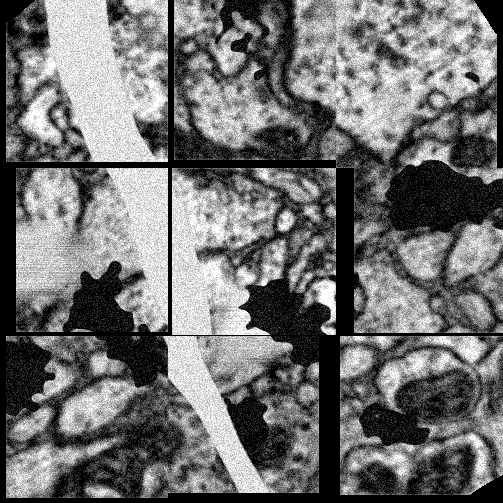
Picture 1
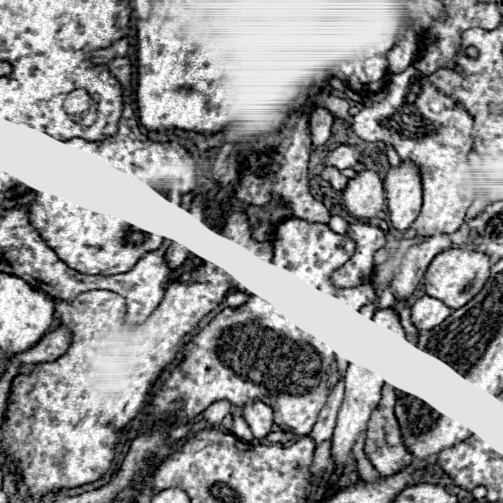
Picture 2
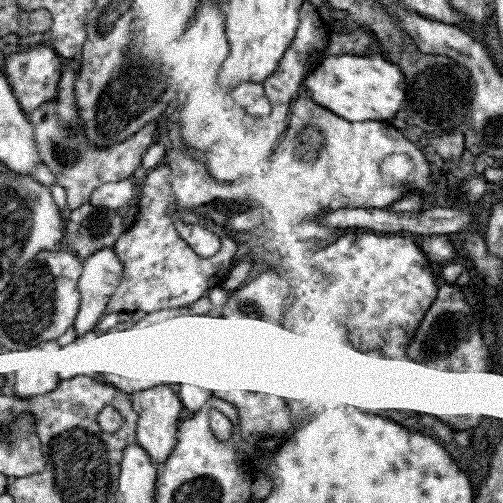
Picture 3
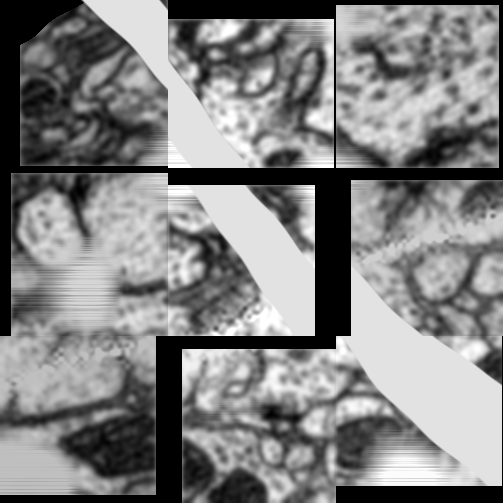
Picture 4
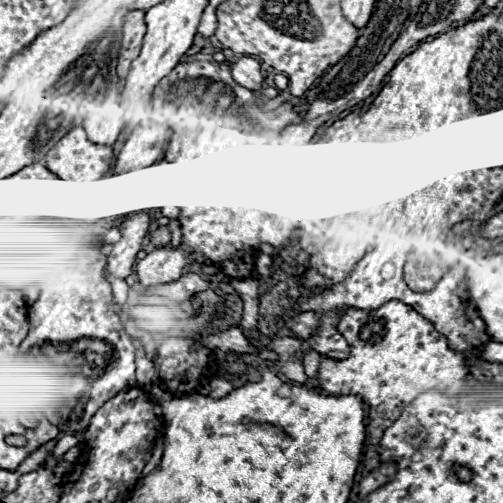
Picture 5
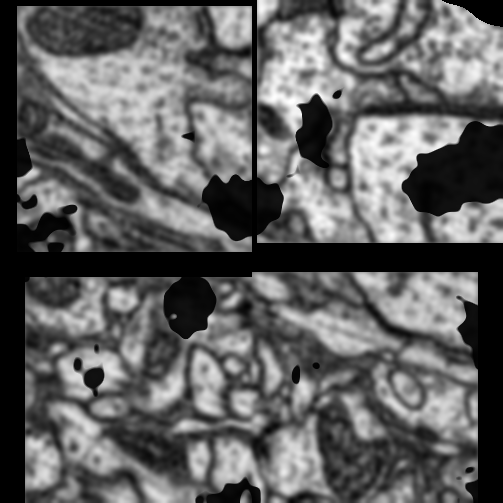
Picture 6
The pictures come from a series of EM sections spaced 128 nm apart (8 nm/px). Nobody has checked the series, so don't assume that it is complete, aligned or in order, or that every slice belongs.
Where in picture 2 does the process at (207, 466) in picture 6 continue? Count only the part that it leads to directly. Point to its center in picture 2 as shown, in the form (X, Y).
(430, 310)

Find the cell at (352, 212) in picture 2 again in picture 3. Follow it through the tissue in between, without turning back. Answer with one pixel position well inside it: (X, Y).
(158, 410)

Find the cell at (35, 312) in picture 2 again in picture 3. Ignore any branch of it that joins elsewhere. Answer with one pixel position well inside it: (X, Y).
(359, 89)

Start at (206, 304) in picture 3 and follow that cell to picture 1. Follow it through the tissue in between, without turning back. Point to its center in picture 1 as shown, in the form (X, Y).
(479, 313)

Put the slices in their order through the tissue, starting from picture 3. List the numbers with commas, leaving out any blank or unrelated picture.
3, 4, 1, 2, 5, 6

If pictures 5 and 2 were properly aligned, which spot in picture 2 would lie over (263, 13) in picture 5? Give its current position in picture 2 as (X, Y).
(257, 492)

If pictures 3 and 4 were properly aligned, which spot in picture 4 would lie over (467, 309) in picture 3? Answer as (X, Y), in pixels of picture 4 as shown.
(231, 27)

